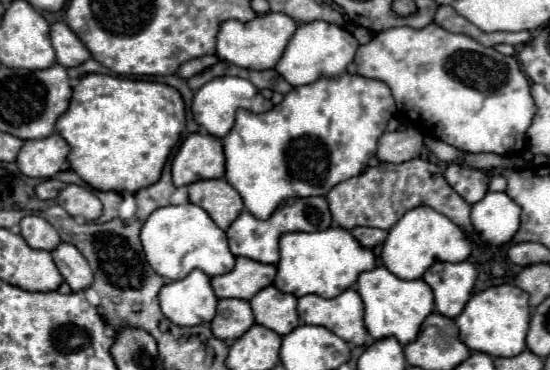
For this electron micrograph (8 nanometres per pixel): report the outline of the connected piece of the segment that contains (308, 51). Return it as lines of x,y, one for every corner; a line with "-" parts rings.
314,20
308,24
300,24
296,28
274,70
288,84
304,86
314,82
318,76
340,76
342,72
346,72
346,66
352,62
356,48
358,48
356,38
350,32
346,32
342,26
324,20

